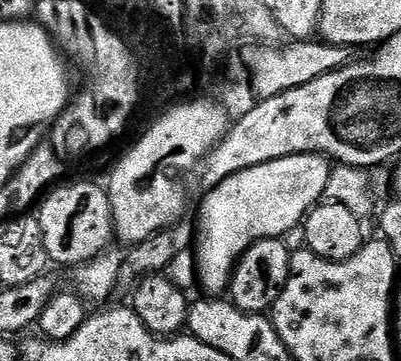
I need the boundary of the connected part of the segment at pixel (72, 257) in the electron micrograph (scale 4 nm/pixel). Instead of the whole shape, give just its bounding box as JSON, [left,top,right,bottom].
[35,182,113,268]

